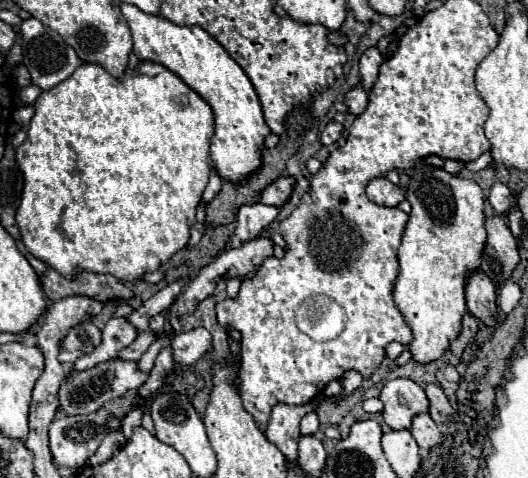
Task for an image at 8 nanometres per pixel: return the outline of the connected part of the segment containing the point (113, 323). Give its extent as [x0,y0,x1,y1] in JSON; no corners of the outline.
[73,318,139,370]

